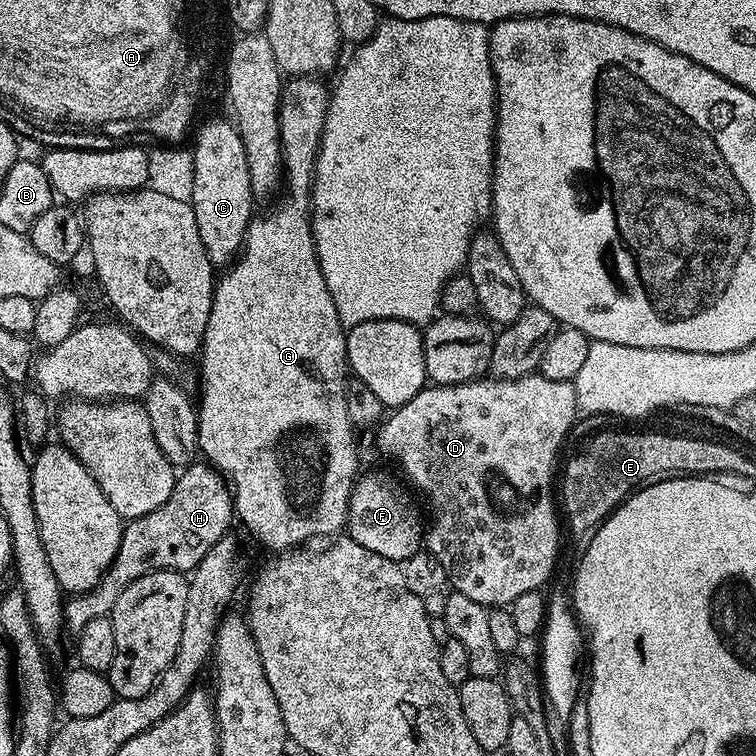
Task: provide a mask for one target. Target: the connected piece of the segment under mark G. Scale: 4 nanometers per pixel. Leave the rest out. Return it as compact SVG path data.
M297 76L283 85L280 149L284 152L286 191L273 212L257 215L248 225L244 247L225 271L229 272L215 281L210 318L198 356L201 376L196 443L203 459L217 472L226 474L234 493L235 519L248 524L257 542L272 554L299 549L315 536L335 537L345 531L352 486L358 476L356 467L360 464L355 448L357 429L348 409L346 328L340 323L334 298L326 286L312 233L310 193L330 101L329 85L322 81Z

